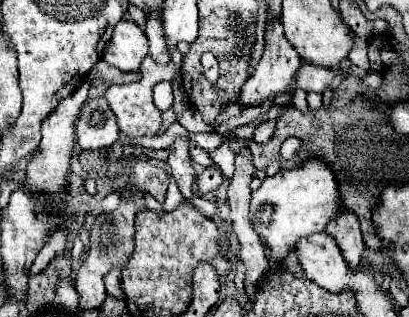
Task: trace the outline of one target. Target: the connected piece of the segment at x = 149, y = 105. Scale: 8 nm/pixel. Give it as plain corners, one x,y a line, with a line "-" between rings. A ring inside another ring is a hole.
147,55
143,61
141,61
141,67
139,67
139,75
141,79
135,81
135,83
127,83
127,85
109,85
105,97
107,97
107,103
109,107
113,109
115,117
117,117
117,125
119,129
127,135
127,137
153,137
159,133
161,129
161,111
155,107
153,103
153,87
159,83
159,81
165,81
165,79
177,79
181,76
181,69
179,74
179,67
177,65
167,65
167,67
155,67
155,61

